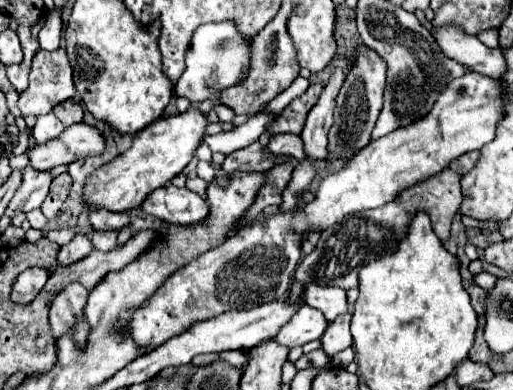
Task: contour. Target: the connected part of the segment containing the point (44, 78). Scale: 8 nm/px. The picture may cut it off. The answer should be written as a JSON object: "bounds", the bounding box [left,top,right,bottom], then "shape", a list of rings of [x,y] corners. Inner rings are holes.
{"bounds":[18,47,76,117],"shape":[[[58,47],[56,51],[40,49],[32,61],[30,85],[28,85],[28,89],[24,89],[24,93],[20,93],[18,109],[20,109],[22,117],[28,117],[28,115],[38,117],[38,115],[50,113],[58,103],[62,103],[74,95],[76,95],[76,89],[74,89],[74,81],[72,81],[72,67],[66,59],[66,49],[62,49],[62,47]]]}

